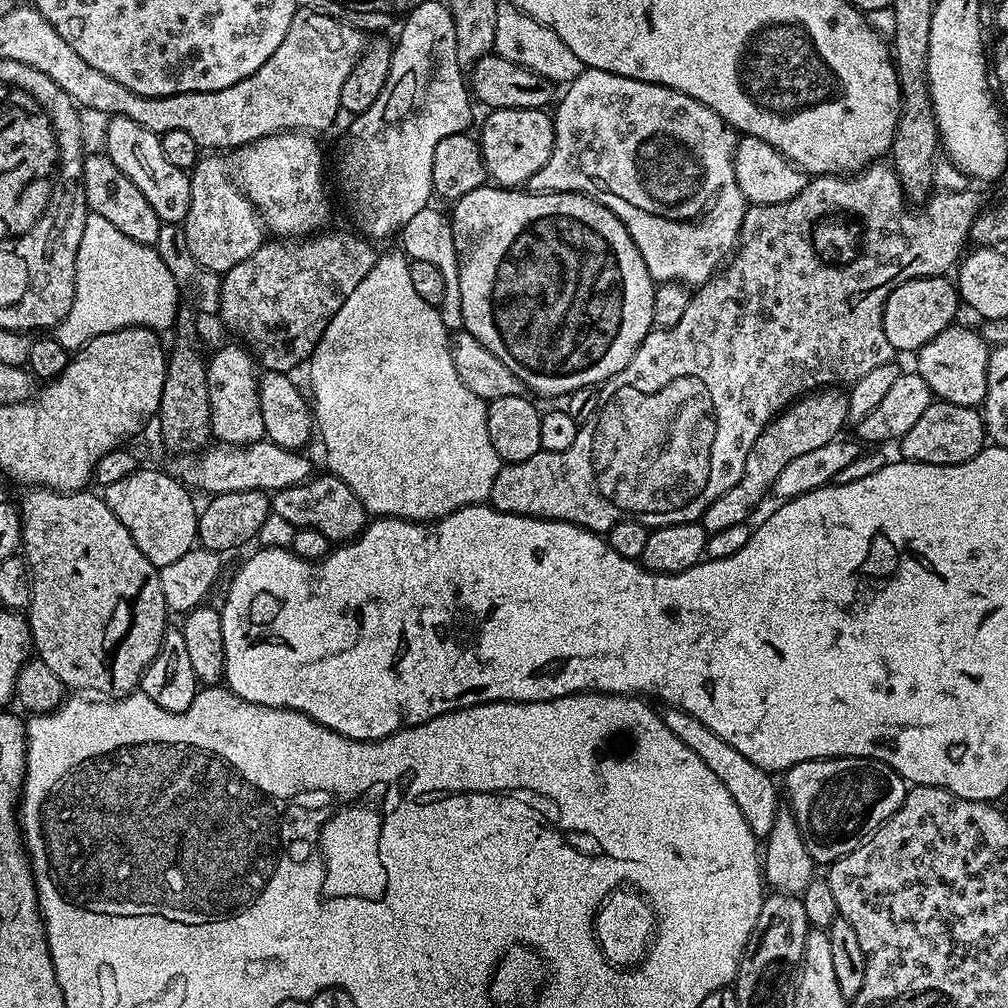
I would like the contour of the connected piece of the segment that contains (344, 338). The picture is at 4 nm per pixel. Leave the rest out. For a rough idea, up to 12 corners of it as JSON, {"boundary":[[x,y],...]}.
{"boundary":[[403,251],[307,368],[327,471],[376,518],[488,500],[488,405]]}

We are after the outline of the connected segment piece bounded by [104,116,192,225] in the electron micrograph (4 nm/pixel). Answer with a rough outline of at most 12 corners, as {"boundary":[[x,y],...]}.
{"boundary":[[113,116],[106,155],[165,225],[190,210],[191,175],[157,133]]}

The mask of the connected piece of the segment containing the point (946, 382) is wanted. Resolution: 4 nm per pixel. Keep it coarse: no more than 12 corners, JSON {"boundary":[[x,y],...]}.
{"boundary":[[953,326],[915,353],[933,397],[979,409],[990,345]]}

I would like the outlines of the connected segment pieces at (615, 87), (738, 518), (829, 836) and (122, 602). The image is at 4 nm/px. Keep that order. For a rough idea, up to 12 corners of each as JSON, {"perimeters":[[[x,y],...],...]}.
{"perimeters":[[[585,68],[527,191],[581,192],[657,282],[701,286],[746,211],[736,129]],[[848,393],[788,405],[750,446],[740,481],[707,508],[738,526],[801,454],[837,439]],[[877,760],[798,762],[782,788],[827,866],[900,809],[909,785]],[[103,495],[18,500],[35,655],[129,696],[170,613]]]}

